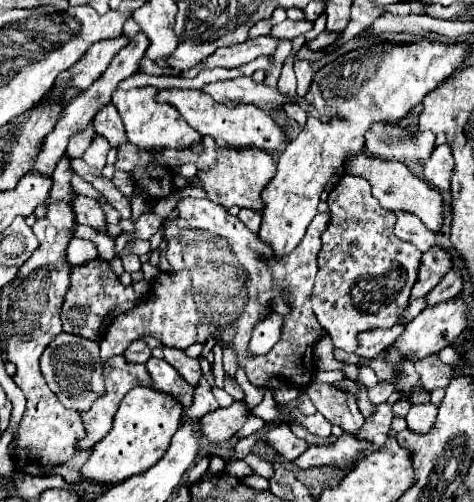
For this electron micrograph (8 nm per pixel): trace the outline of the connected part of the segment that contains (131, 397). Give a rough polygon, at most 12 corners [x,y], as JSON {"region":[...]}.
{"region":[[131,389],[81,477],[117,485],[169,449],[183,409]]}

